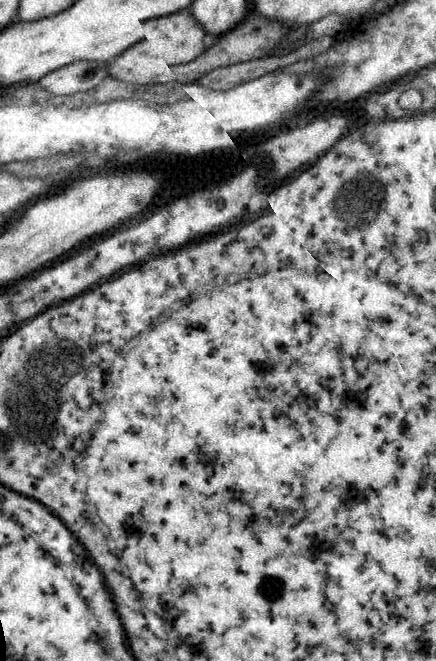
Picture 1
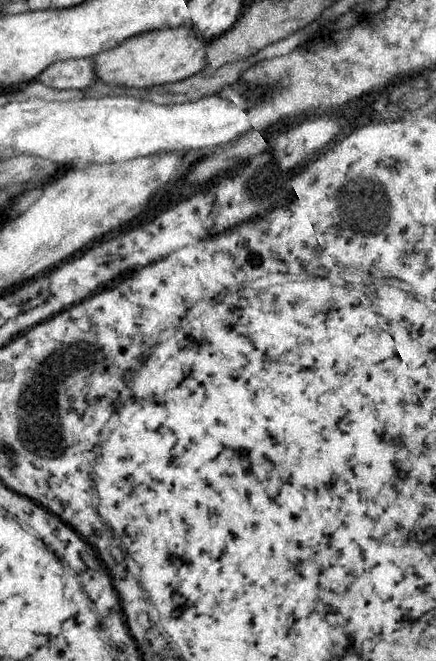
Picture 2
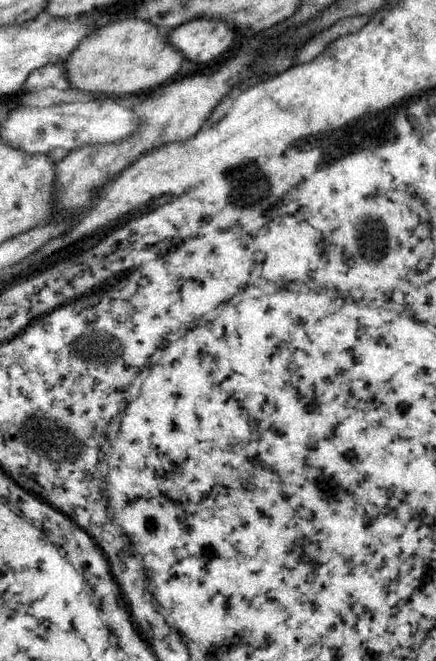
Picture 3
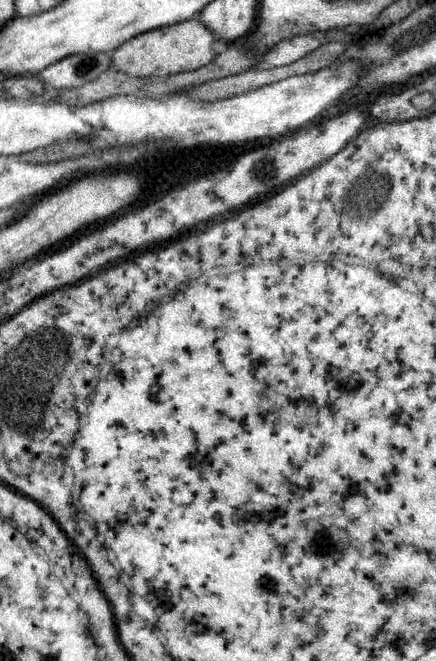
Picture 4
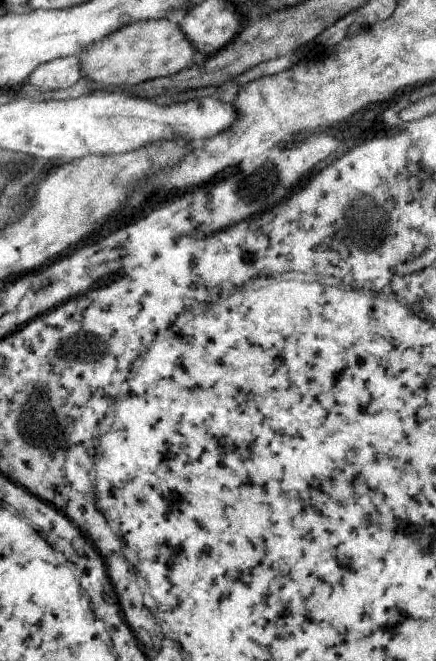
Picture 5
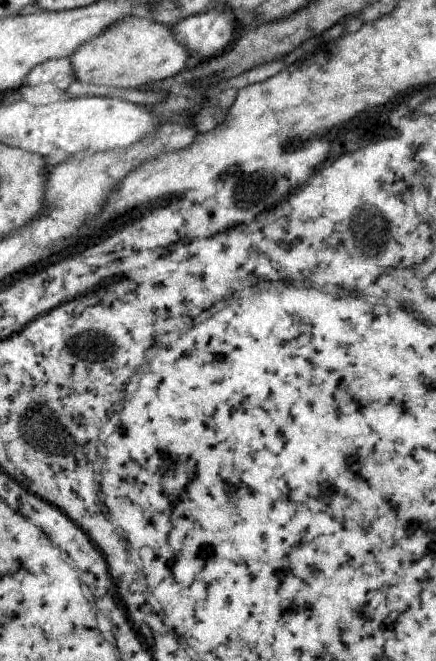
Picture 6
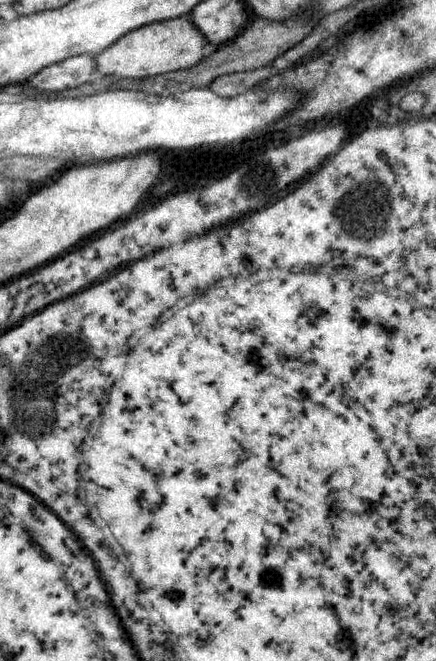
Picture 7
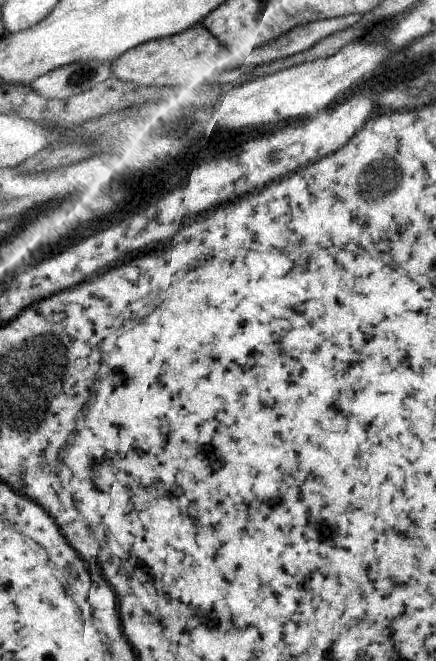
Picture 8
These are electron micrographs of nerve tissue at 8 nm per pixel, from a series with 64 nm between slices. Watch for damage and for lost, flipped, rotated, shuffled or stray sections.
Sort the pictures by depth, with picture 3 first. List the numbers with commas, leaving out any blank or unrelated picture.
3, 6, 5, 2, 7, 1, 4, 8

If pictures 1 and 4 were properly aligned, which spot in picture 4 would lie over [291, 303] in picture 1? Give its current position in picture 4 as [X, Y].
[287, 294]

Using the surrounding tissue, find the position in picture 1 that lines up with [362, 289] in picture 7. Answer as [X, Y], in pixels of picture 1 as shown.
[357, 281]

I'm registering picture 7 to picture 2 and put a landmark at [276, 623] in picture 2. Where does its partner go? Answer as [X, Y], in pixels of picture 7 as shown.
[274, 610]

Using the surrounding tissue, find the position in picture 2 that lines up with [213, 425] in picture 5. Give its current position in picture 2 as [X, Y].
[222, 432]

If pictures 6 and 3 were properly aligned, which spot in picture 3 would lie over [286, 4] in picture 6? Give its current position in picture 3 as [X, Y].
[288, 6]

